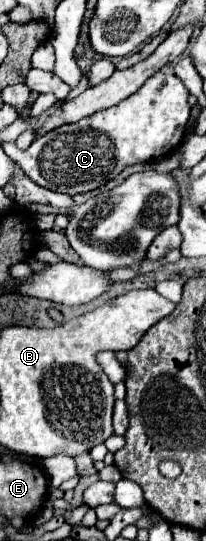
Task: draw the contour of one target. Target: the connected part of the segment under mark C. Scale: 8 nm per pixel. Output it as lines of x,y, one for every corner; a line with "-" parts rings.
152,74
132,96
76,124
64,124
36,142
22,156
22,170
40,186
68,196
84,194
114,180
126,166
154,162
182,144
190,118
190,92
176,74

